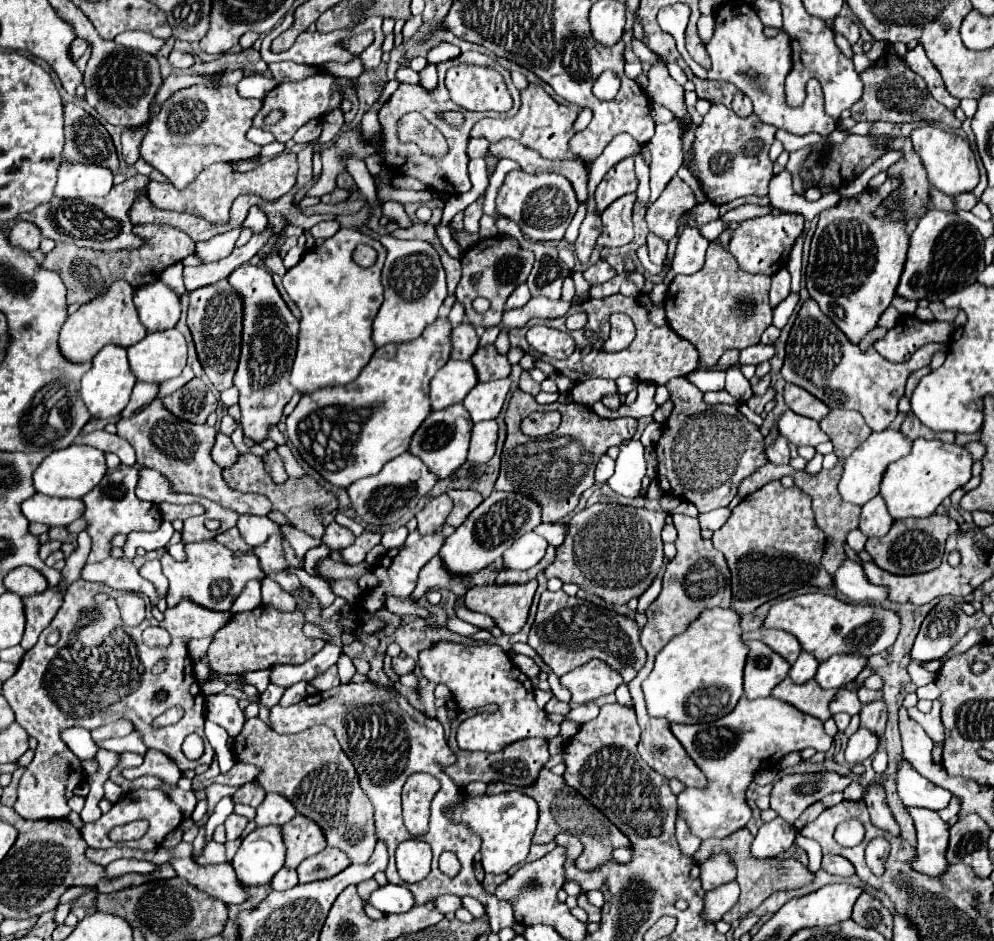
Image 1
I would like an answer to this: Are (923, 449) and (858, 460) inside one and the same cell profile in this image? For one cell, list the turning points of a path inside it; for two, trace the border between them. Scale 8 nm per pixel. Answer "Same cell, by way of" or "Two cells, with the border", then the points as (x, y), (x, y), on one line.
Two cells, with the border (879, 495), (880, 482), (886, 468), (892, 462), (896, 462), (896, 460), (910, 453), (912, 441)

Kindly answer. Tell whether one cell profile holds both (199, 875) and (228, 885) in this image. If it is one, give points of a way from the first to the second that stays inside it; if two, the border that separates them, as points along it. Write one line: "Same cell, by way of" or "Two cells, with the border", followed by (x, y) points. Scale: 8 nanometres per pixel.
Same cell, by way of (229, 882)

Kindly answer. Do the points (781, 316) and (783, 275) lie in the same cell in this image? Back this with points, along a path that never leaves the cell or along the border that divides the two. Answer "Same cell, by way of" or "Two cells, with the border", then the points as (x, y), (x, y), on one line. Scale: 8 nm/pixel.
Two cells, with the border (773, 309), (782, 300), (784, 300), (784, 298), (786, 298), (786, 296), (788, 296), (788, 294), (790, 294), (791, 291)

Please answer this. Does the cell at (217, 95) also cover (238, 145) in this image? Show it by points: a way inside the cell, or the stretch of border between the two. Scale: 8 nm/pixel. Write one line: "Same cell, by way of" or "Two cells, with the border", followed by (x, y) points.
Same cell, by way of (221, 130)

